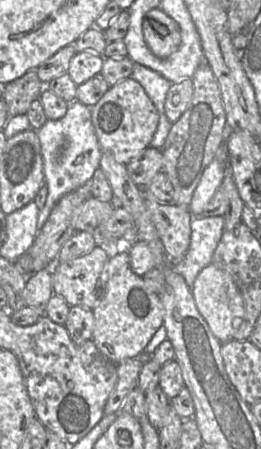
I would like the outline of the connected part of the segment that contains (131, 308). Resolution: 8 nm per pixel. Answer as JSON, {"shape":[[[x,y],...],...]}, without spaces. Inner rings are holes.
{"shape":[[[127,252],[119,253],[106,262],[99,280],[98,301],[92,311],[92,340],[98,350],[115,364],[143,352],[163,324],[164,308],[160,296],[143,277],[132,271]]]}

